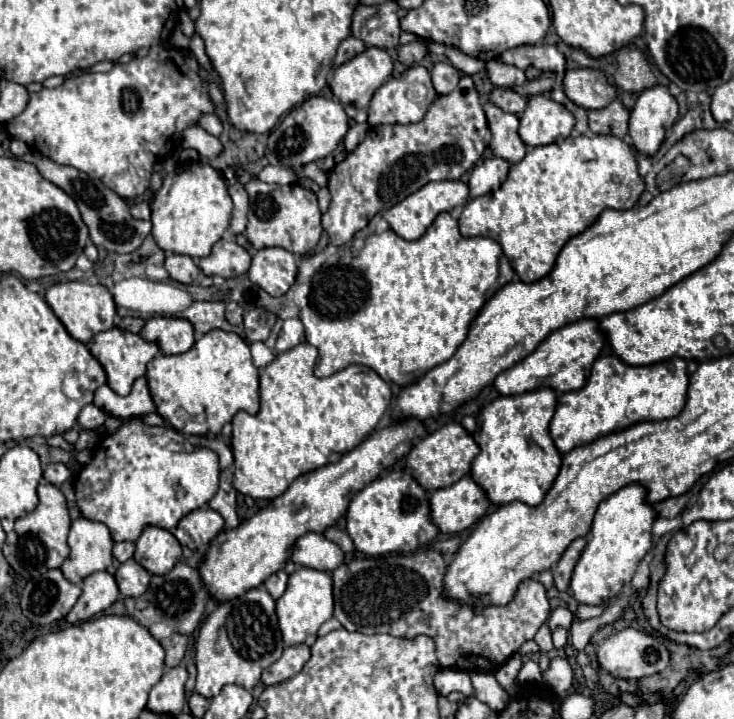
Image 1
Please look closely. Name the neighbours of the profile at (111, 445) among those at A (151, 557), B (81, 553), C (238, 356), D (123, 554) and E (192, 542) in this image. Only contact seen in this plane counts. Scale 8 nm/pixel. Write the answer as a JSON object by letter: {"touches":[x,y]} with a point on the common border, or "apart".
{"A":{"touches":[152,525]},"B":{"touches":[103,524]},"C":{"touches":[178,430]},"D":{"touches":[125,540]},"E":{"touches":[187,514]}}

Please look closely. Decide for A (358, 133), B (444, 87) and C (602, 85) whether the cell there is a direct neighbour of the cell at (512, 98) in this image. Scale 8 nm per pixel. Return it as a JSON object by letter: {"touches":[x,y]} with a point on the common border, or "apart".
{"A":"apart","B":"apart","C":"apart"}

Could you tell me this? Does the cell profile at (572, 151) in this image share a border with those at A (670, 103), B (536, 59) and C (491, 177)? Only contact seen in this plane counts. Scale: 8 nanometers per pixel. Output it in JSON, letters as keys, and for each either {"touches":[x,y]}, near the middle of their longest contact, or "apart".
{"A":{"touches":[632,146]},"B":"apart","C":{"touches":[494,190]}}

